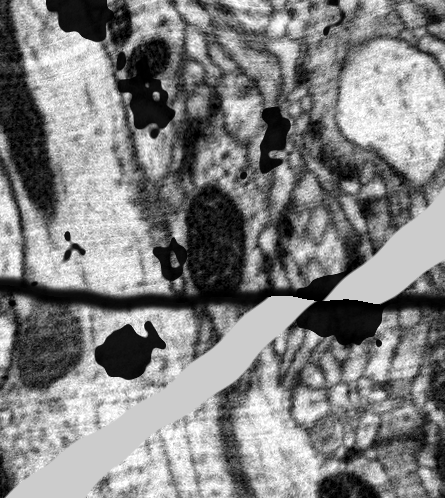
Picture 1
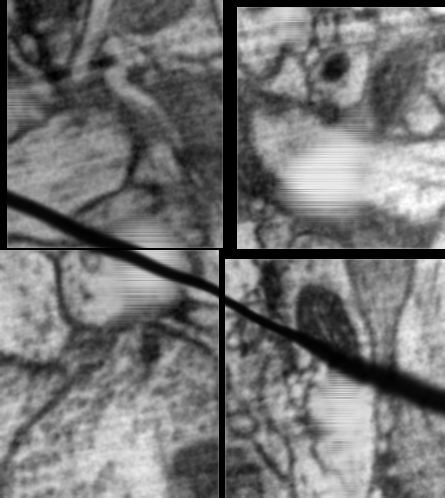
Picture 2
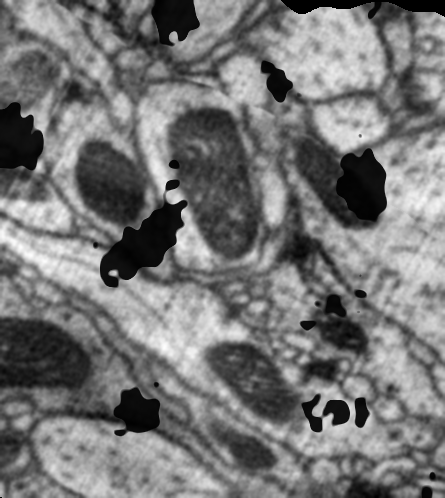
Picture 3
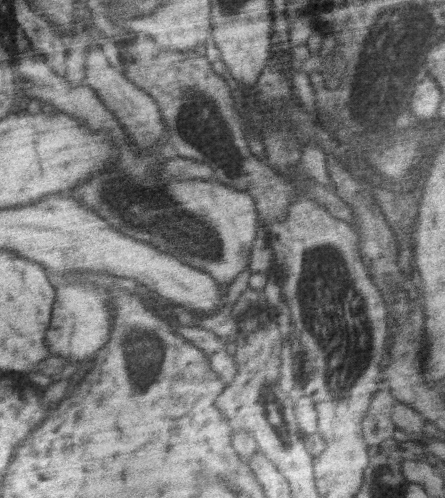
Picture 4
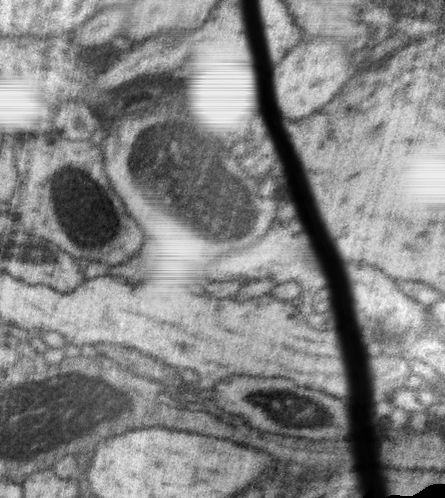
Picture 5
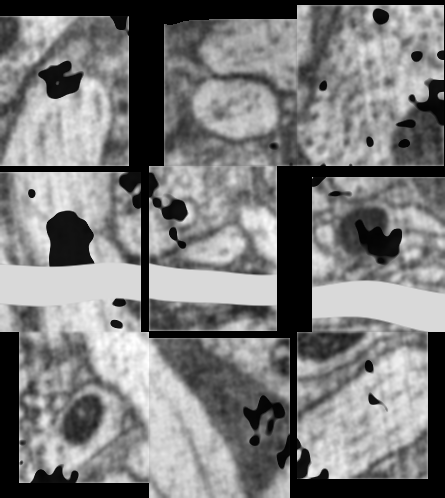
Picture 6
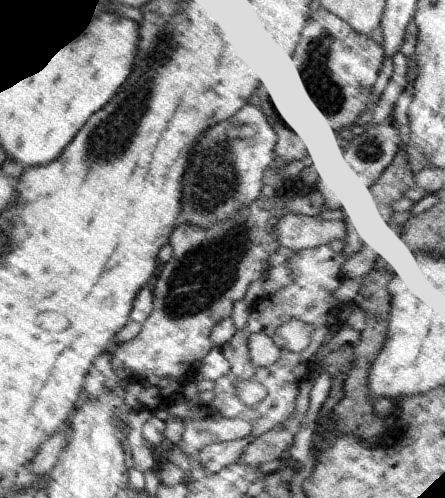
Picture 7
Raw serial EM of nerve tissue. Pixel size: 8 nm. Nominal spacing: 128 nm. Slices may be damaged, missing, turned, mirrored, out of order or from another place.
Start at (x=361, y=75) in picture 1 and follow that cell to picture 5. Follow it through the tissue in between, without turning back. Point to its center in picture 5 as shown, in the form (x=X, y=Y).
(x=154, y=474)

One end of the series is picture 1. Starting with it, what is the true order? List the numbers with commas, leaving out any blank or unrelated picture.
1, 7, 5, 3, 4, 2, 6

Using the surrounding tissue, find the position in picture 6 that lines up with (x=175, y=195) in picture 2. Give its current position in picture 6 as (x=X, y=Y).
(x=136, y=222)

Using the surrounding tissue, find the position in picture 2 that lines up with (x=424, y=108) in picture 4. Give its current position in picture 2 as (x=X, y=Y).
(x=434, y=124)

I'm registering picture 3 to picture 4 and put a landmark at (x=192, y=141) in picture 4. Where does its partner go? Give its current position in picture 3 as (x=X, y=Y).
(x=140, y=192)

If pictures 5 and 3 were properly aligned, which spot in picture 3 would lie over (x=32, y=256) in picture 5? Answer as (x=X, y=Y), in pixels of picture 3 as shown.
(x=39, y=199)

